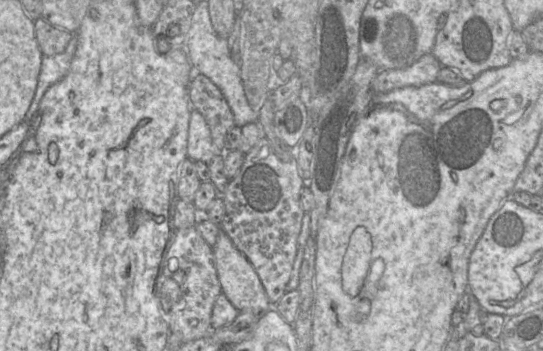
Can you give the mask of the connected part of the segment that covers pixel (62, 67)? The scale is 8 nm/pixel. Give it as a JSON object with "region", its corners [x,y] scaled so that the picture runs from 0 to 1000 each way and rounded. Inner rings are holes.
{"region":[[[136,97],[114,151],[98,160],[77,157],[70,236],[63,276],[48,322],[50,336],[57,336],[59,342],[87,254],[125,208],[140,134],[142,105],[140,97]]]}

